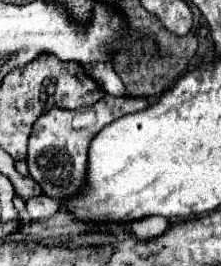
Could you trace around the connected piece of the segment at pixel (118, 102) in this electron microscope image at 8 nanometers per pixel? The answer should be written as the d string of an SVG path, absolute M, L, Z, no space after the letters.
M104 96L92 106L84 106L78 110L62 110L50 108L42 114L30 134L28 142L28 170L30 176L42 186L44 194L64 202L66 198L76 196L86 184L86 168L88 168L88 146L92 138L116 118L132 114L136 110L148 108L146 98L128 98L128 96Z

